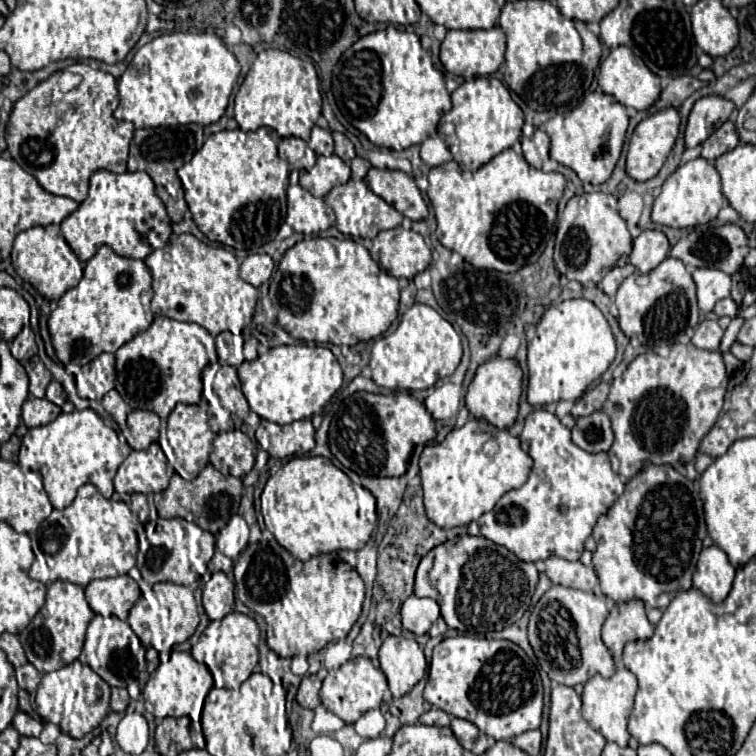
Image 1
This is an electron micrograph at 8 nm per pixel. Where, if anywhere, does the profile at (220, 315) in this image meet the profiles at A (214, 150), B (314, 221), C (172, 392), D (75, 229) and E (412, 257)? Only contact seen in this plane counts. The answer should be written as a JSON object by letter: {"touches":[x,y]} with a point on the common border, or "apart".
{"A":{"touches":[226,247]},"B":"apart","C":{"touches":[188,322]},"D":{"touches":[157,248]},"E":"apart"}

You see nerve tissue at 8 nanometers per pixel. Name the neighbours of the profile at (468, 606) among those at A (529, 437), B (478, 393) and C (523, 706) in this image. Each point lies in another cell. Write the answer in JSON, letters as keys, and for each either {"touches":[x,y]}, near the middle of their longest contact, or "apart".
{"A":{"touches":[506,548]},"B":"apart","C":{"touches":[473,636]}}

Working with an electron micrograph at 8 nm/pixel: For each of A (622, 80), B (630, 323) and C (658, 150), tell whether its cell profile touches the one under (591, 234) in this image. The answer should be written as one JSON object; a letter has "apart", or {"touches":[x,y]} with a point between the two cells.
{"A":"apart","B":"apart","C":"apart"}

